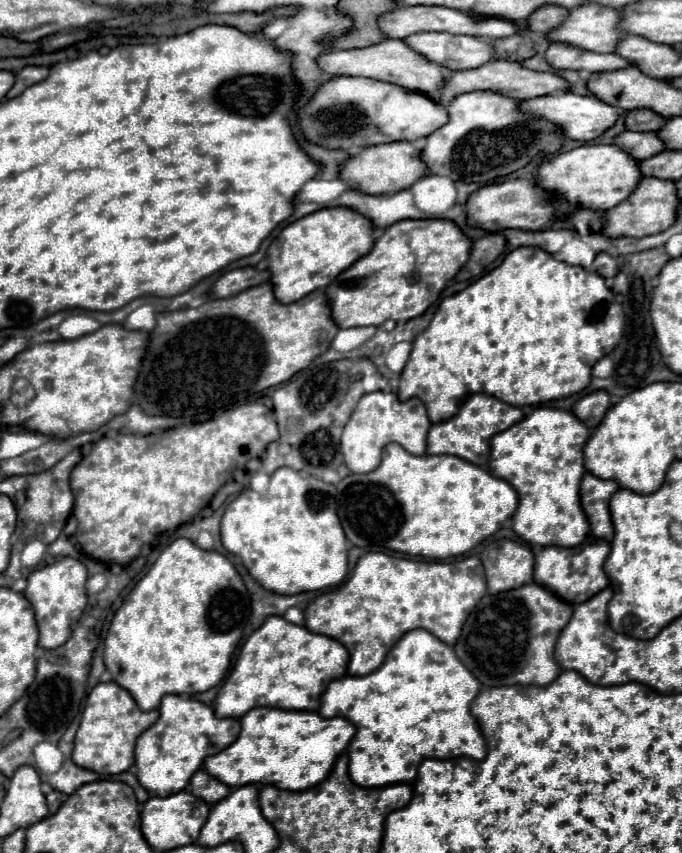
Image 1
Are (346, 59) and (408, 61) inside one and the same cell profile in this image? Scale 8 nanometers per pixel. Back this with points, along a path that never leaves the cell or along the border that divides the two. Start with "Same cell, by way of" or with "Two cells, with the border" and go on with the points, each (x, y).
Same cell, by way of (377, 62)

